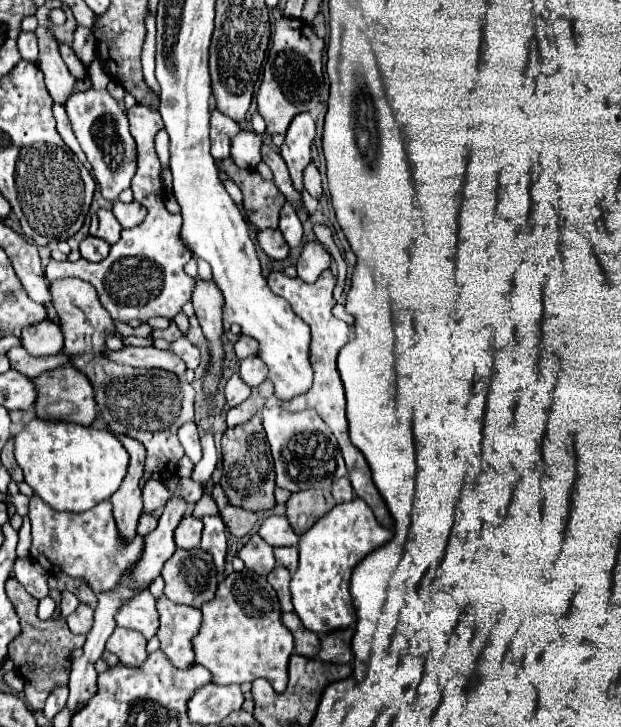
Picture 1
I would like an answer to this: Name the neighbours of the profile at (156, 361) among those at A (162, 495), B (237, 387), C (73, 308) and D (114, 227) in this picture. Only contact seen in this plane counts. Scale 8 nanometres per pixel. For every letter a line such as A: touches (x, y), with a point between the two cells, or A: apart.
A: apart
B: apart
C: touches (142, 367)
D: apart

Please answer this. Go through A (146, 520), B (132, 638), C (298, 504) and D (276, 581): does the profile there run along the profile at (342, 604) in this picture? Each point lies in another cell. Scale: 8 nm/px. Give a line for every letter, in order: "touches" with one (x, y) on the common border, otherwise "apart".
A: apart
B: apart
C: touches (318, 520)
D: touches (290, 592)

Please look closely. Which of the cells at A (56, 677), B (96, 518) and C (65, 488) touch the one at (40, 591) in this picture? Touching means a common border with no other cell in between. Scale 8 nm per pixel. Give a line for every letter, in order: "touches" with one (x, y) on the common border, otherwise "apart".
A: touches (25, 587)
B: touches (43, 566)
C: apart

